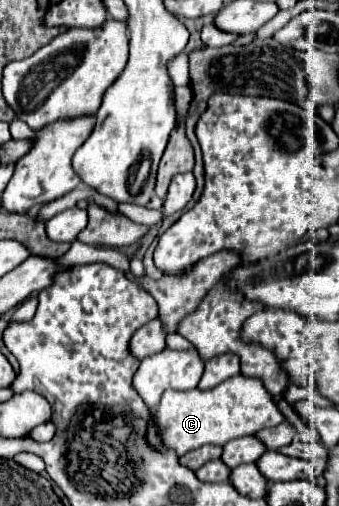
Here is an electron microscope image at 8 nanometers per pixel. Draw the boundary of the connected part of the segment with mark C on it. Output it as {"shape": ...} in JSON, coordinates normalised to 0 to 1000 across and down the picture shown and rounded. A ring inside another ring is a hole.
{"shape":[[[693,741],[664,757],[640,761],[617,773],[487,773],[475,796],[457,812],[463,860],[481,883],[516,891],[528,903],[587,887],[599,879],[664,879],[681,868],[752,860],[782,844],[811,844],[835,832],[835,820],[799,792],[799,781],[782,773],[764,749],[735,749],[717,741]]]}

